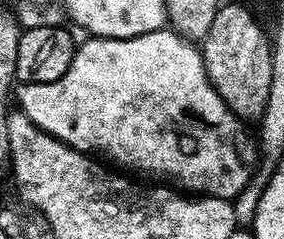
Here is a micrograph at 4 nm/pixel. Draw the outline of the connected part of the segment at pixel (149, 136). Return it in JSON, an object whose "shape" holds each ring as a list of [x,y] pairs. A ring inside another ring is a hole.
{"shape":[[[163,28],[156,32],[141,34],[135,38],[96,38],[93,36],[85,39],[87,42],[77,47],[72,56],[72,64],[68,64],[68,72],[60,76],[60,80],[51,82],[23,82],[17,87],[18,106],[17,109],[32,120],[46,134],[51,134],[56,140],[60,140],[64,145],[71,146],[74,150],[79,150],[82,154],[102,156],[107,154],[115,167],[126,170],[139,170],[142,174],[151,174],[151,179],[161,180],[166,184],[173,184],[179,191],[189,192],[194,196],[209,196],[212,198],[225,198],[227,200],[237,199],[237,194],[250,182],[250,177],[254,174],[254,165],[260,159],[260,150],[250,139],[247,127],[241,118],[230,111],[228,104],[216,92],[216,88],[208,80],[206,75],[206,65],[202,62],[202,51],[193,41],[187,40],[181,34],[175,34],[173,29]]]}

